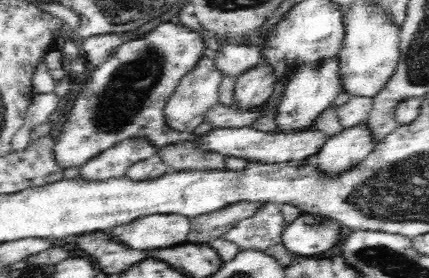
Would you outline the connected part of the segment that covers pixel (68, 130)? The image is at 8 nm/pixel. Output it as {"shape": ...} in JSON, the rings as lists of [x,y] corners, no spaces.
{"shape":[[[160,24],[148,36],[123,43],[118,46],[111,56],[108,56],[100,66],[96,66],[89,75],[81,78],[82,91],[77,94],[72,104],[72,109],[67,115],[67,120],[62,124],[62,130],[54,138],[52,146],[52,161],[60,169],[78,168],[90,160],[100,156],[105,150],[124,141],[138,141],[146,139],[158,150],[170,145],[186,142],[194,138],[195,133],[174,130],[165,117],[164,109],[168,99],[174,94],[180,79],[192,66],[200,60],[205,50],[204,42],[198,33],[182,25]]]}

